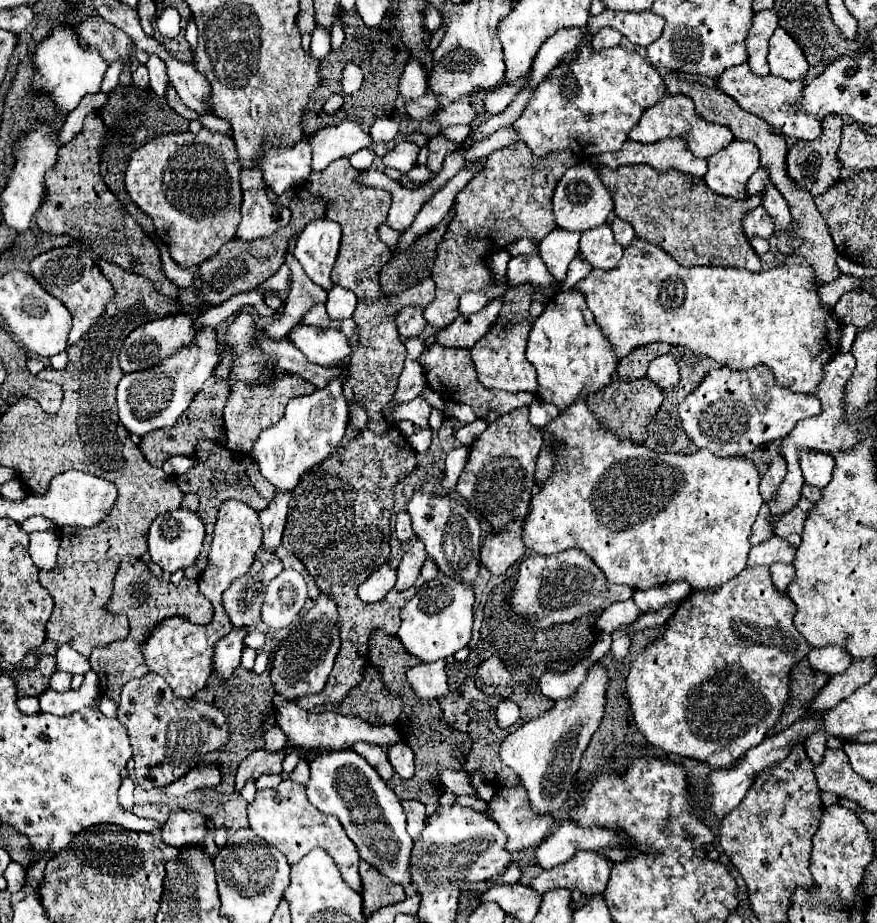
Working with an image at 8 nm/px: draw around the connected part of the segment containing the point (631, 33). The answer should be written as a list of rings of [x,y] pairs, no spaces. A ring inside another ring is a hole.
[[[605,10],[599,16],[589,16],[589,22],[583,26],[583,34],[593,36],[601,28],[613,28],[621,32],[631,44],[649,46],[661,36],[663,26],[665,26],[665,20],[653,14],[651,10],[645,10],[645,12]]]

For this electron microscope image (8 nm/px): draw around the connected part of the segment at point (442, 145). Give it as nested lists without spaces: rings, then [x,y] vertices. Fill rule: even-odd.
[[[435,134],[431,140],[429,140],[429,160],[427,160],[427,166],[431,170],[431,176],[433,178],[441,168],[443,168],[443,160],[449,152],[457,152],[457,148],[465,148],[465,140],[461,142],[453,142],[449,140],[447,136],[443,134]]]

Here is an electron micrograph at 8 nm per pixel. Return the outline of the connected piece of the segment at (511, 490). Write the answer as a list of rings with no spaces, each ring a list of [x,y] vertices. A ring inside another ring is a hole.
[[[517,408],[491,422],[469,446],[469,460],[457,482],[457,492],[493,526],[493,530],[501,530],[507,522],[523,520],[529,514],[535,488],[535,462],[543,446],[543,434],[529,424],[527,416],[529,408]]]

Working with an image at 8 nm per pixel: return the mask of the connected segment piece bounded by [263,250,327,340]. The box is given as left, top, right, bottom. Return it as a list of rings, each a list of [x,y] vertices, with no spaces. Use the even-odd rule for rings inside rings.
[[[287,250],[287,258],[285,258],[285,264],[289,266],[291,270],[291,290],[289,290],[289,296],[287,296],[287,306],[283,310],[283,314],[267,324],[263,328],[263,332],[271,338],[271,340],[283,340],[289,330],[305,316],[305,312],[327,298],[327,292],[321,290],[317,284],[313,284],[305,272],[301,270],[301,264],[297,264],[297,260],[291,256],[291,252]]]

